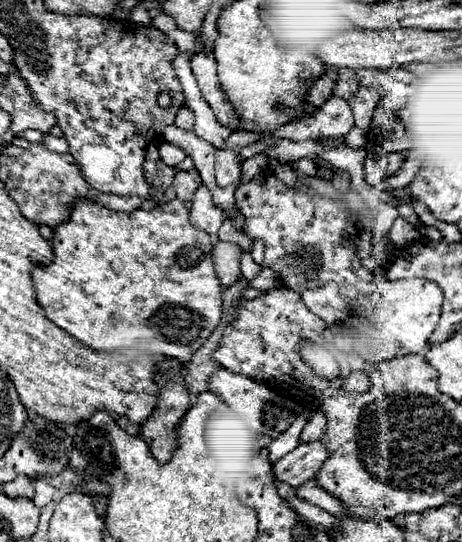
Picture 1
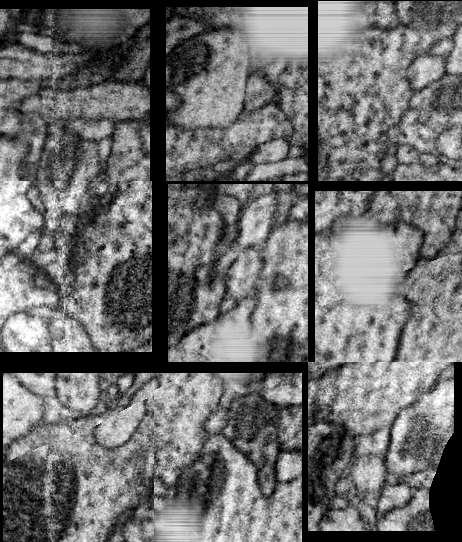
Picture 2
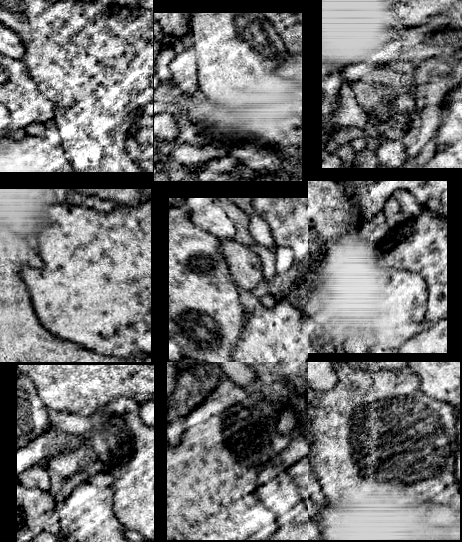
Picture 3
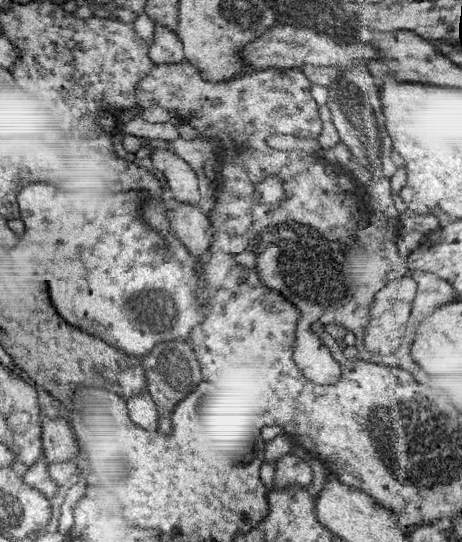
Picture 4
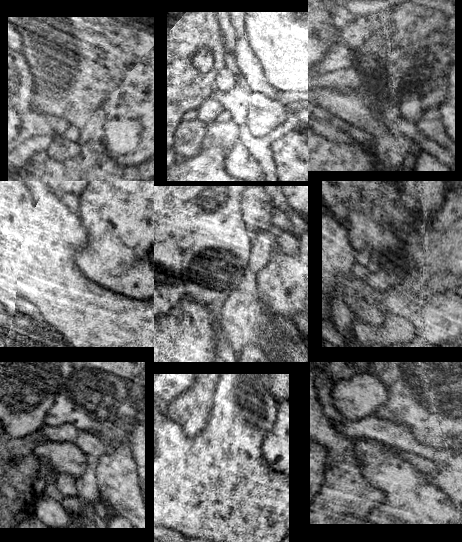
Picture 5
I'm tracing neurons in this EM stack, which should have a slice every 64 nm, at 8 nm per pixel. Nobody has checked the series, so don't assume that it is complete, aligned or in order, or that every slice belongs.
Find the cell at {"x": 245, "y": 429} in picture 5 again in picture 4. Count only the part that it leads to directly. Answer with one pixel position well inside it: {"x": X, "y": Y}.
{"x": 205, "y": 481}

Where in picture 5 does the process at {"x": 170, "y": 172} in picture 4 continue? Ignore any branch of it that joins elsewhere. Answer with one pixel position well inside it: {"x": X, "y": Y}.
{"x": 241, "y": 165}

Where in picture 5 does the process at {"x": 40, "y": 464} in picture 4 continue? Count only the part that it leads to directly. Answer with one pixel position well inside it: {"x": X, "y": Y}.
{"x": 65, "y": 433}

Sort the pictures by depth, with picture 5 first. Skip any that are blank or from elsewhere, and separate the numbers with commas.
5, 1, 3, 2, 4

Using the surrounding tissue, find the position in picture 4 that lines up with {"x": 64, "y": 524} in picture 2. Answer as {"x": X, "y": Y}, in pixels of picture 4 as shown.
{"x": 385, "y": 466}

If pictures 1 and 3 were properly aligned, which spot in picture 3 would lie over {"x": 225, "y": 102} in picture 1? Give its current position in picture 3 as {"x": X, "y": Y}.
{"x": 205, "y": 110}

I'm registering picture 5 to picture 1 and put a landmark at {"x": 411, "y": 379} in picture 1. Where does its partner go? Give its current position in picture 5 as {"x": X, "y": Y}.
{"x": 455, "y": 325}

